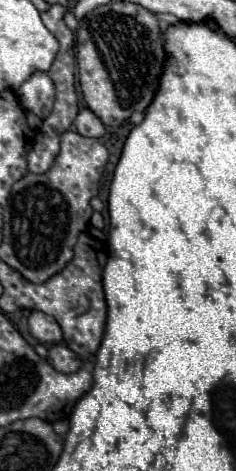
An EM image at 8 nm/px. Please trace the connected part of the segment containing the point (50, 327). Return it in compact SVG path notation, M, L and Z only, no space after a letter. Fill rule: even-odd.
M32 311L28 317L28 327L32 337L36 337L42 343L62 343L62 329L50 315L44 315L42 311Z

